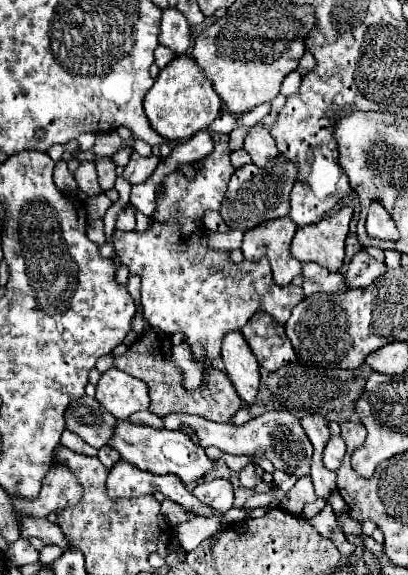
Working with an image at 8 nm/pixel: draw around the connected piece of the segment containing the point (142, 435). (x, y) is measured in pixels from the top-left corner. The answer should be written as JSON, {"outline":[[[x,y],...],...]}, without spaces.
{"outline":[[[117,421],[109,447],[117,449],[125,461],[137,465],[139,469],[157,475],[167,475],[167,473],[177,475],[185,485],[203,479],[207,473],[215,469],[215,459],[209,459],[203,447],[199,443],[193,443],[193,437],[187,435],[185,431],[167,431],[167,429],[133,425],[129,421]]]}

